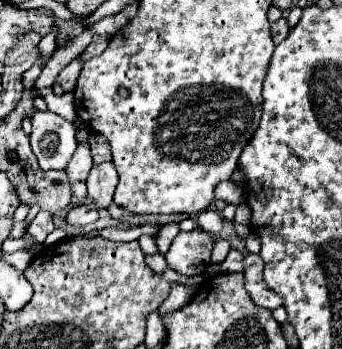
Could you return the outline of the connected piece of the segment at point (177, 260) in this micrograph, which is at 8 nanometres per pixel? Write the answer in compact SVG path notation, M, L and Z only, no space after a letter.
M200 228L180 232L166 254L166 262L182 276L198 276L210 266L212 246L214 238Z

